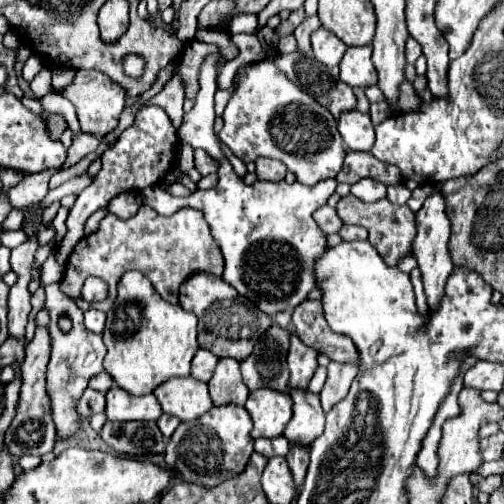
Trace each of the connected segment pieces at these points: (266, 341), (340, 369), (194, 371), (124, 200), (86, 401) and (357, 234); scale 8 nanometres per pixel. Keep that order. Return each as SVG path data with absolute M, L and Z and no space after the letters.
M273 322L255 342L253 352L241 360L241 376L249 390L257 388L275 388L287 390L289 370L287 370L287 352L289 352L289 330Z
M331 362L327 366L327 382L321 390L321 406L323 406L323 412L327 414L337 402L341 402L349 388L351 388L351 382L353 378L357 376L357 366L353 364L337 364L337 362Z
M199 348L197 354L191 360L191 376L201 380L201 382L209 382L213 376L213 368L217 364L217 356L213 356L211 352Z
M129 192L129 194L119 194L115 196L109 204L107 204L107 212L115 214L121 220L129 220L137 214L139 210L139 196L137 192Z
M93 388L85 390L79 400L79 408L85 418L89 418L95 412L105 412L105 394L99 390L93 390Z
M343 226L339 236L343 240L367 240L367 230L361 226Z

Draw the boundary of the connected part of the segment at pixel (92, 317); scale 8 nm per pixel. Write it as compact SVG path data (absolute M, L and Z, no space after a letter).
M101 310L85 312L85 326L89 330L93 330L95 334L103 334L103 324L105 324L105 312L101 312Z

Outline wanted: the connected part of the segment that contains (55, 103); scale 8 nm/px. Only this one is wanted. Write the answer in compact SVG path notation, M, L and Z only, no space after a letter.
M48 93L43 98L40 98L39 101L44 113L59 113L63 115L74 136L81 133L75 107L60 93Z

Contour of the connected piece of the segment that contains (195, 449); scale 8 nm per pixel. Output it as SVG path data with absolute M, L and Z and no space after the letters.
M223 404L213 406L209 412L199 416L191 422L181 422L177 432L169 438L165 450L165 462L179 478L185 482L195 484L219 484L229 476L235 476L245 468L251 452L253 452L253 438L251 438L253 422L243 406L237 404Z

